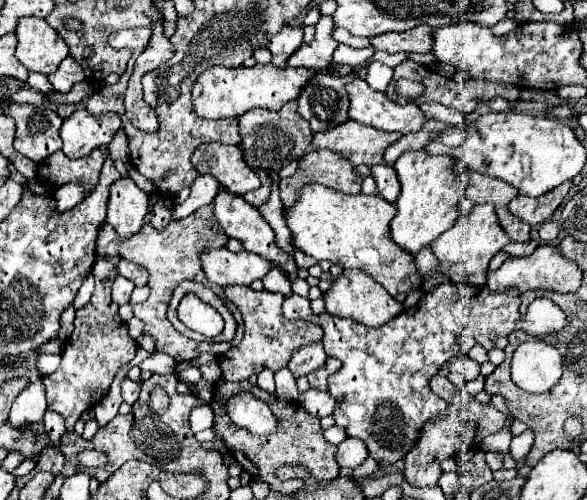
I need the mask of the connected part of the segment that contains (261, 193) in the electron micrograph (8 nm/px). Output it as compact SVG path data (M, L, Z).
M264 182L264 186L262 186L262 188L258 188L258 190L254 190L254 192L244 194L244 200L246 200L246 202L250 202L252 206L260 206L262 202L266 202L268 194L270 194L270 186Z

